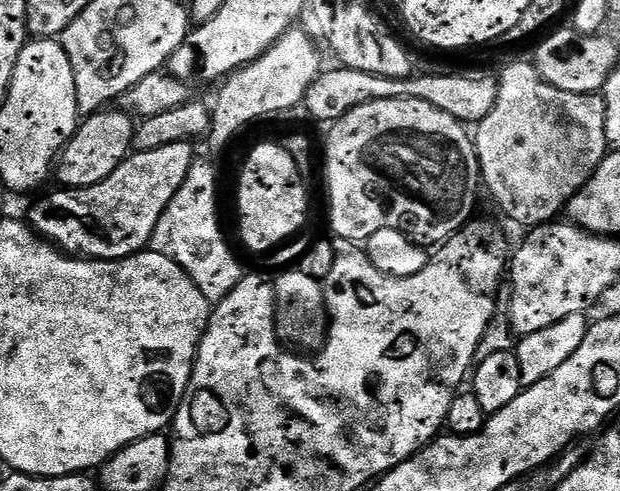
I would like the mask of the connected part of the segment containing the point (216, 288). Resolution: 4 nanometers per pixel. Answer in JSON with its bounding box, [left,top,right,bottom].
[150,159,245,306]

